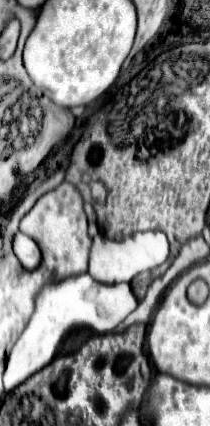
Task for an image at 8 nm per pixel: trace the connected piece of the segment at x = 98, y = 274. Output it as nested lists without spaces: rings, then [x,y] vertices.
[[[159,230],[149,232],[137,232],[125,240],[109,240],[103,234],[97,234],[93,238],[91,256],[89,256],[89,274],[103,284],[115,284],[115,282],[131,282],[133,276],[139,272],[155,268],[155,252],[169,252],[167,236]]]

